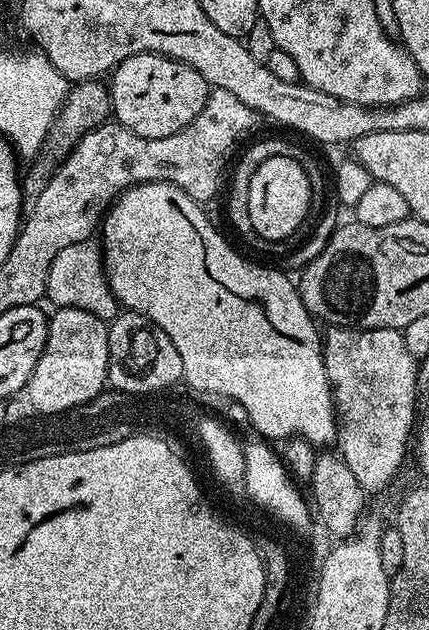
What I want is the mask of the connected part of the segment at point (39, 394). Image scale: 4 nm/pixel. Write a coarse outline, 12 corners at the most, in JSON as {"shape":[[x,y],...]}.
{"shape":[[80,308],[50,313],[27,383],[41,409],[99,388],[107,323]]}

